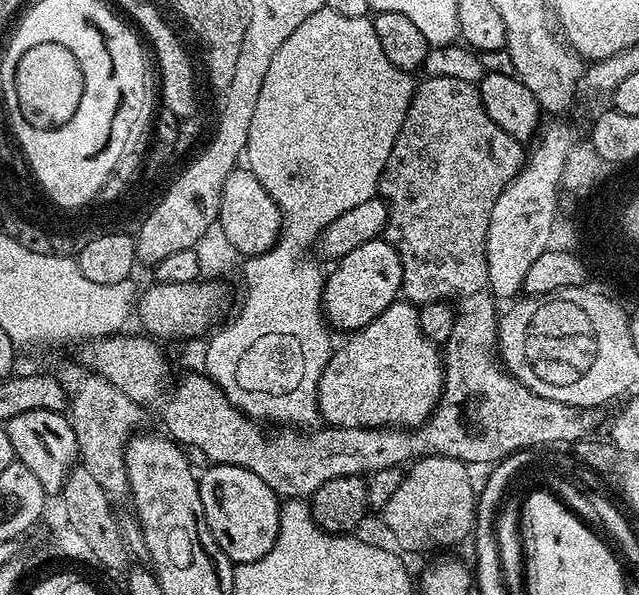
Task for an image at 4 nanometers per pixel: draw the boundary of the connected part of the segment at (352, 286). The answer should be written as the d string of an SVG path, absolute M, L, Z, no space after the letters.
M378 237L367 241L367 245L359 245L359 249L351 249L351 253L336 260L334 267L337 268L327 275L321 293L324 318L334 328L342 327L345 333L356 333L375 321L375 317L392 303L398 302L403 269L399 253L384 238Z

